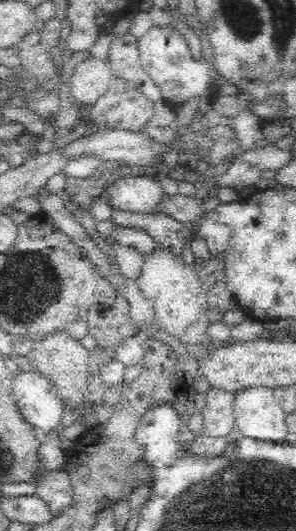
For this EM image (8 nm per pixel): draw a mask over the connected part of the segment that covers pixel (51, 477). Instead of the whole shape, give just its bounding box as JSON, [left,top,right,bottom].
[35,470,73,515]

